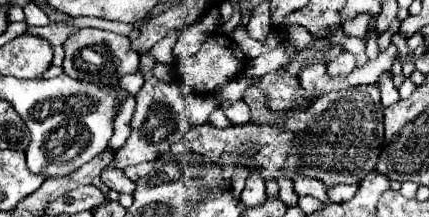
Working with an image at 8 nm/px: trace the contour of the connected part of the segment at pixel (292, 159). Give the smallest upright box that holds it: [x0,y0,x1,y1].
[183,84,383,188]

